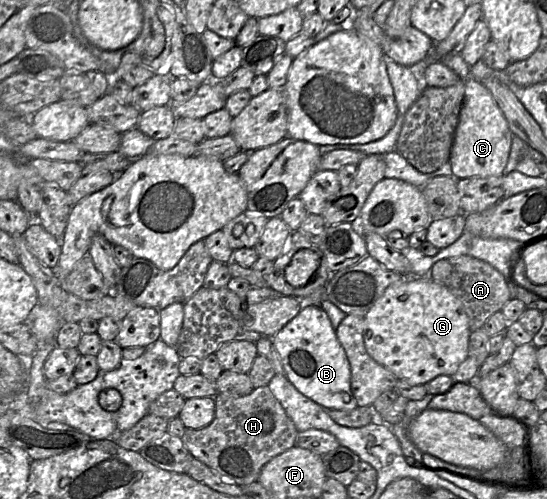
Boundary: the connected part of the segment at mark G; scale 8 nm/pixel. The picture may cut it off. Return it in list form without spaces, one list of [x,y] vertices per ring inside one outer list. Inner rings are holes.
[[[408,276],[390,285],[364,316],[363,340],[368,354],[398,380],[424,385],[437,376],[452,376],[469,356],[469,319],[460,302],[445,286],[428,277]]]

